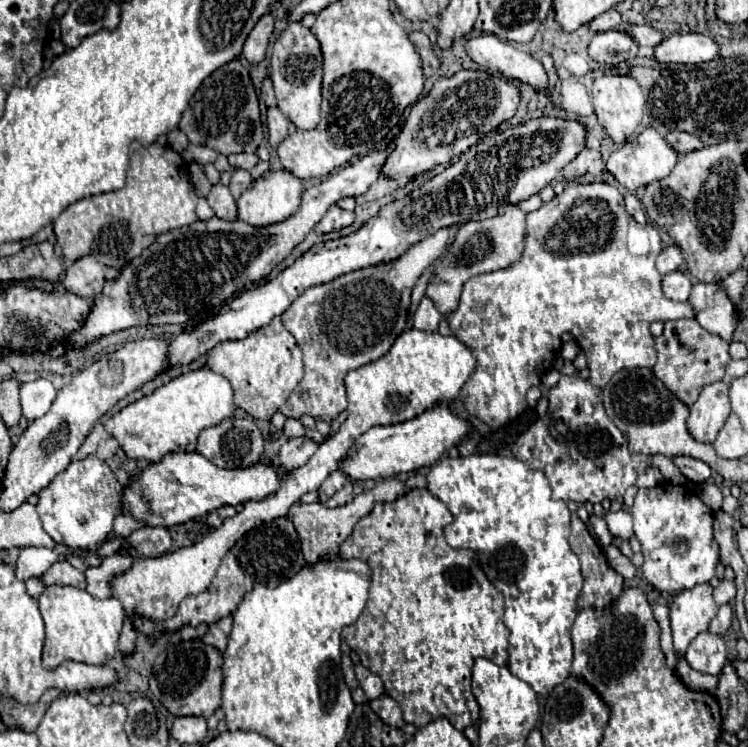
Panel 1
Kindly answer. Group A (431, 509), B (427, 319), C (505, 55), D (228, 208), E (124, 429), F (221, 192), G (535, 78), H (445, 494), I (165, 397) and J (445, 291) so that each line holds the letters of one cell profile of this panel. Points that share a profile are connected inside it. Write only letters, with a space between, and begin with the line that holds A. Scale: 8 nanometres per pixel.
A
B
C G
D F
E I
H
J

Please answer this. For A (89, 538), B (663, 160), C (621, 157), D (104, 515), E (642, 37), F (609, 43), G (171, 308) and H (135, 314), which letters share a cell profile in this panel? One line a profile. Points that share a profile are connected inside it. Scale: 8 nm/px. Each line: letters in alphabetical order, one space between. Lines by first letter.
A D
B C
E
F
G H

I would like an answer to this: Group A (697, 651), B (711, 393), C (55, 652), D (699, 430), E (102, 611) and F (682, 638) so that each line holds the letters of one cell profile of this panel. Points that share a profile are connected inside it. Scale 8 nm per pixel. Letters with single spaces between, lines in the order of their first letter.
A
B D
C E
F

